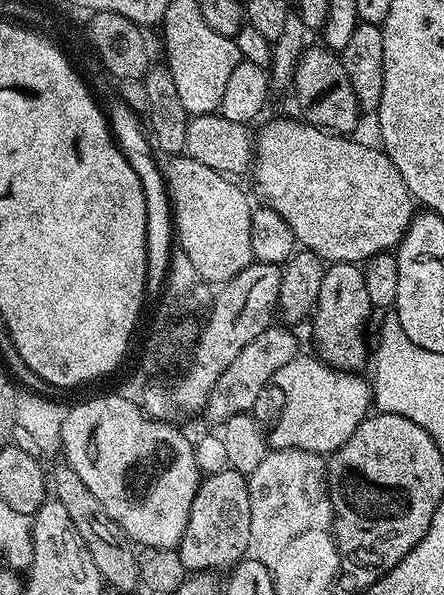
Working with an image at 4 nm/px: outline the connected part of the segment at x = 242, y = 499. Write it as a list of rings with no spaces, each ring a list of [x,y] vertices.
[[[227,469],[201,478],[200,488],[194,497],[194,505],[190,505],[190,521],[186,521],[186,533],[182,533],[179,545],[182,565],[185,572],[210,571],[227,572],[245,558],[250,551],[250,497],[248,496],[248,480],[243,474]]]

